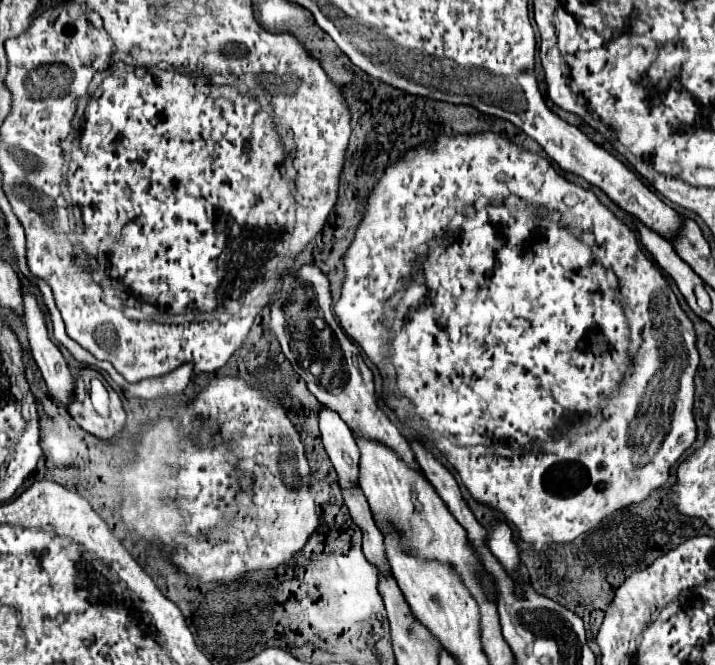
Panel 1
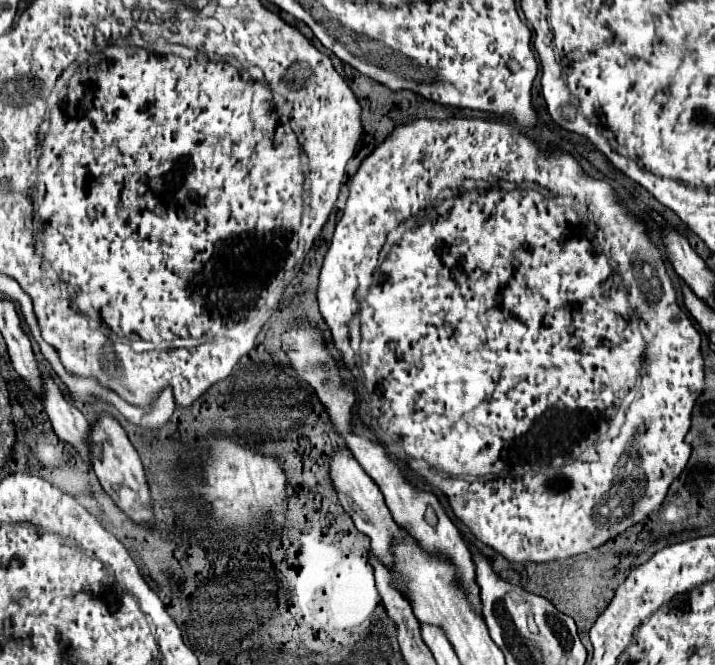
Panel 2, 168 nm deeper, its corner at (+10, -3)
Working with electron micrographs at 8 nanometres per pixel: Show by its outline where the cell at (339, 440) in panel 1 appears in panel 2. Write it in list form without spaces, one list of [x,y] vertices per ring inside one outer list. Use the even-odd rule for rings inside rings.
[[[337,448],[333,452],[329,462],[329,474],[343,510],[353,518],[355,528],[371,538],[373,550],[377,550],[377,554],[381,554],[381,562],[389,566],[389,558],[385,558],[385,542],[389,542],[389,534],[393,534],[397,526],[395,520],[391,518],[389,508],[385,506],[385,500],[381,498],[381,492],[377,490],[377,484],[365,474],[365,470],[359,466],[359,462],[353,458],[353,454],[347,448]]]

